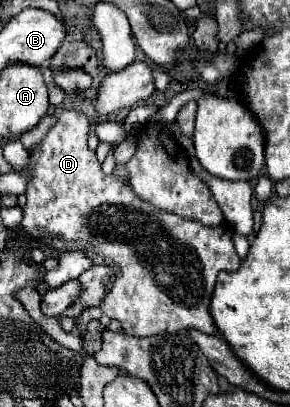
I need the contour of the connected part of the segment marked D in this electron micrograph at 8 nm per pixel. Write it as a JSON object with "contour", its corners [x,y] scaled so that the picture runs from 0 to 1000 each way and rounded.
{"contour":[[[221,270],[207,285],[200,285],[200,300],[193,310],[179,310],[159,329],[159,339],[117,364],[117,373],[103,378],[103,398],[90,413],[110,418],[110,437],[97,447],[97,462],[90,462],[90,506],[76,511],[83,516],[83,536],[76,536],[76,560],[110,575],[110,585],[124,585],[152,609],[172,609],[172,614],[193,614],[207,624],[221,619],[241,619],[241,614],[262,614],[262,619],[283,619],[297,624],[317,649],[372,649],[393,673],[400,673],[400,698],[393,708],[359,727],[345,757],[352,767],[372,776],[372,781],[400,781],[414,786],[421,806],[676,806],[703,821],[745,821],[752,811],[738,811],[738,791],[724,786],[724,732],[731,732],[731,713],[738,713],[738,693],[745,693],[745,678],[752,668],[766,663],[814,663],[828,654],[834,639],[814,624],[807,614],[807,600],[800,600],[800,560],[779,555],[779,550],[759,550],[759,555],[703,555],[690,550],[683,541],[648,541],[648,536],[628,536],[614,526],[593,526],[579,516],[552,516],[552,511],[531,511],[524,501],[483,491],[462,472],[455,472],[455,457],[441,452],[441,442],[400,432],[400,428],[359,428],[352,423],[352,403],[331,393],[331,378],[303,364],[297,354],[297,339],[303,339],[303,295],[283,275],[255,275],[255,270]]]}

